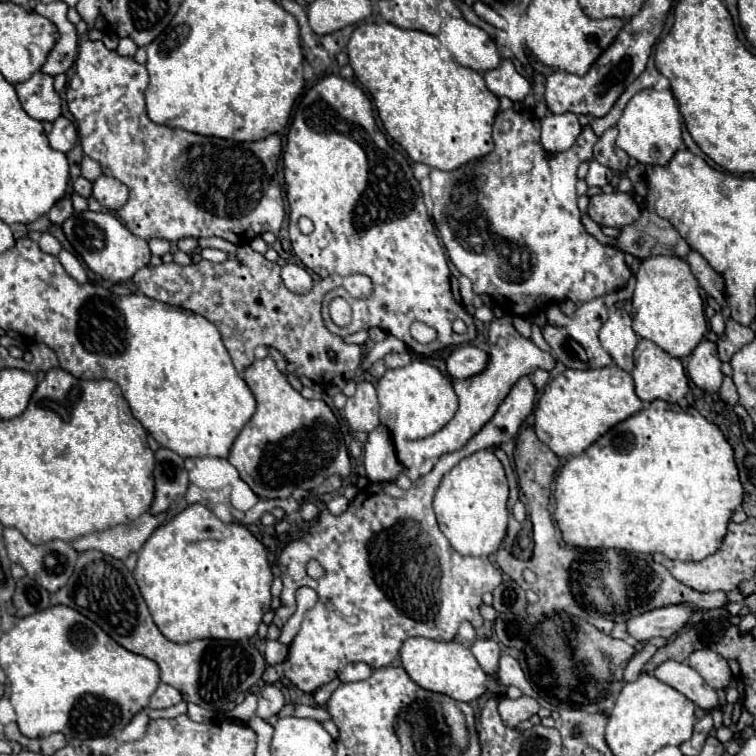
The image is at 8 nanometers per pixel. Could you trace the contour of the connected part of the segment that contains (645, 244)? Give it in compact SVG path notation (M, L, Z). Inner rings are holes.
M643 209L641 217L633 225L625 225L617 239L617 247L623 253L645 259L651 255L675 255L685 259L689 253L687 241L677 233L677 229L657 213ZM679 243L679 255L673 251Z

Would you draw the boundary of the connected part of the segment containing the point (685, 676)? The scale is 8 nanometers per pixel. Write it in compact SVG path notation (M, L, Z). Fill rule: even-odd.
M665 661L661 663L653 675L671 685L673 689L677 689L679 693L683 693L687 699L691 699L697 707L701 707L703 711L713 711L713 709L721 709L721 703L717 701L717 693L713 687L709 687L703 677L689 667L687 663L679 663L679 661Z

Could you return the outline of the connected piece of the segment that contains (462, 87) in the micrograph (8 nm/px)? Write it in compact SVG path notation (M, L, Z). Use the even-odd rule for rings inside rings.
M362 23L355 27L347 53L357 79L373 97L387 133L413 161L453 171L493 151L491 127L499 99L485 87L483 75L453 61L435 35L401 29L393 23Z

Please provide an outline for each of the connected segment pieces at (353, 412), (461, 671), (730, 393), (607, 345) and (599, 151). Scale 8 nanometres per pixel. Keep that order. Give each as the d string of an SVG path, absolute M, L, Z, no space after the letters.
M359 383L357 393L347 399L345 405L345 417L355 431L373 431L379 425L379 415L377 415L379 403L377 403L377 391L373 383Z
M409 637L405 641L405 645L401 647L401 663L405 667L405 671L409 673L409 677L421 685L423 689L429 691L437 691L443 695L449 695L457 701L475 701L479 699L487 687L487 675L481 669L481 665L477 663L477 659L473 657L471 649L457 643L457 641L449 641L449 643L439 643L433 639L425 639L425 637Z
M725 377L723 385L721 385L719 395L721 395L721 399L723 399L725 403L729 403L730 406L735 406L738 404L739 395L737 389L735 389L735 383L731 381L731 377Z
M617 309L599 329L599 341L613 361L625 369L633 369L633 349L637 347L637 335L631 329L631 315L625 309Z
M609 127L599 137L599 141L595 143L595 147L593 147L593 159L599 161L601 165L613 169L613 171L623 173L629 167L629 155L615 145L615 139L617 139L617 129Z

